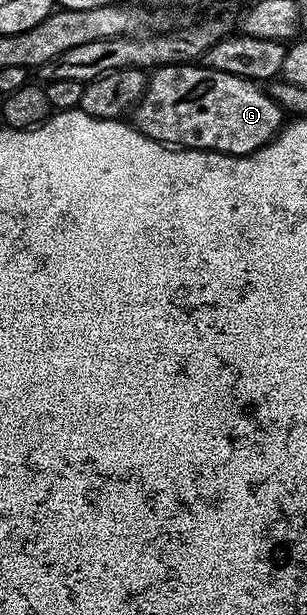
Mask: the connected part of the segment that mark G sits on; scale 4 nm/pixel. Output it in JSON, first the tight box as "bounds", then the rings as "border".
{"bounds":[134,64,286,154],"border":[[[169,64],[155,67],[147,79],[147,89],[134,107],[134,125],[155,142],[173,148],[216,150],[219,154],[253,154],[271,142],[285,125],[286,115],[263,85],[242,76],[211,70],[203,64]]]}

